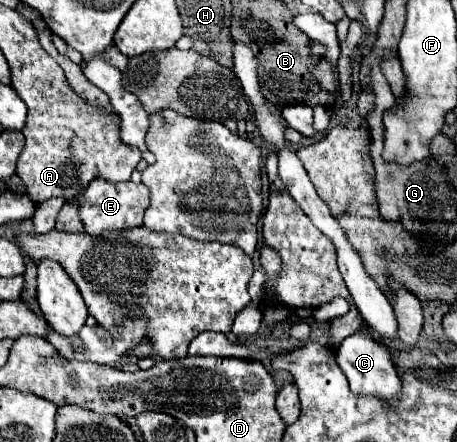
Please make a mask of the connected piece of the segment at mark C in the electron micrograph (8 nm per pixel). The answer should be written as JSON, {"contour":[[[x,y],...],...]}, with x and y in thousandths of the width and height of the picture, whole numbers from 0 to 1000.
{"contour":[[[801,744],[757,762],[744,776],[740,794],[735,794],[735,812],[740,812],[744,835],[761,853],[770,889],[779,889],[779,894],[818,894],[818,898],[827,898],[836,907],[871,903],[880,867],[875,867],[875,853],[871,853],[867,835],[862,835],[853,799],[849,799],[849,790],[840,781],[823,776]]]}

